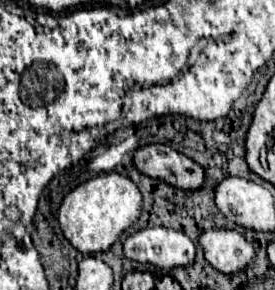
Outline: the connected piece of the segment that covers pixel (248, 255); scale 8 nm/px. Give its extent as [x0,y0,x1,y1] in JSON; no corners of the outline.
[199,230,255,274]

